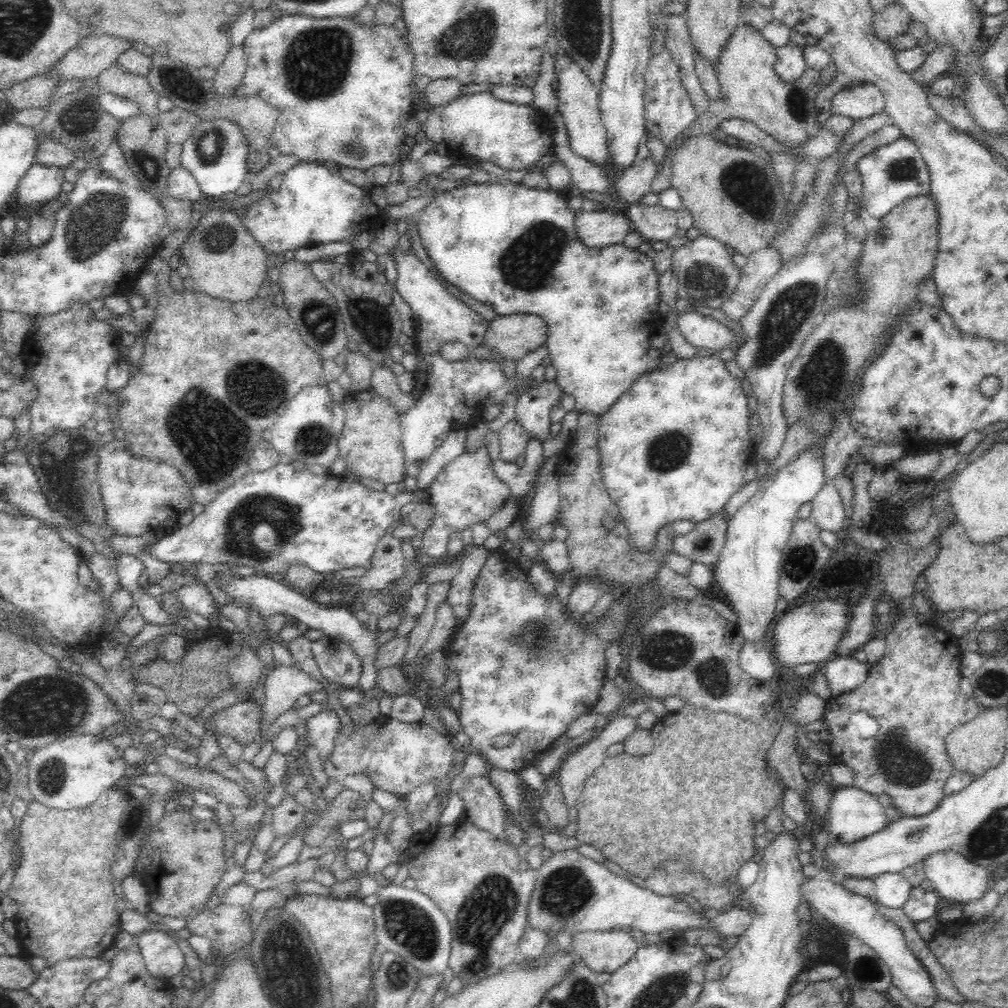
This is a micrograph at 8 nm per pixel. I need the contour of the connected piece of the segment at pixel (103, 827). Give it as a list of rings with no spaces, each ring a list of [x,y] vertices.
[[[121,786],[106,790],[102,796],[80,810],[54,810],[38,803],[30,802],[28,811],[22,817],[20,826],[21,862],[16,866],[16,876],[6,897],[16,903],[14,916],[17,926],[16,939],[22,950],[46,959],[46,966],[71,958],[94,958],[115,943],[120,932],[119,913],[114,909],[117,901],[114,894],[113,875],[110,868],[115,859],[118,844],[118,828],[125,810],[130,807],[130,792]]]

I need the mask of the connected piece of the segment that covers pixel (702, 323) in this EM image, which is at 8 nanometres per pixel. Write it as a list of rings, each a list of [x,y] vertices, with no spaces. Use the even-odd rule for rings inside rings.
[[[687,309],[684,314],[678,314],[677,327],[681,331],[683,338],[688,344],[696,348],[707,348],[717,354],[719,351],[724,349],[734,348],[736,342],[736,334],[734,330],[730,330],[728,326],[724,326],[722,322],[718,322],[710,316],[704,316],[700,312],[692,311]]]

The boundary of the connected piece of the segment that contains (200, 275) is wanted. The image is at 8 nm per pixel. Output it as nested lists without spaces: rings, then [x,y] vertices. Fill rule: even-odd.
[[[210,209],[205,211],[198,225],[191,230],[188,238],[178,251],[181,260],[190,268],[189,277],[193,288],[199,293],[206,294],[214,299],[230,302],[244,302],[254,299],[267,277],[267,251],[253,239],[250,231],[241,223],[241,219],[225,209]],[[214,224],[224,224],[232,228],[234,240],[226,250],[206,250],[206,234]]]

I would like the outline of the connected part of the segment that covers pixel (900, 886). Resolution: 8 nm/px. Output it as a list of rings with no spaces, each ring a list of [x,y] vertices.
[[[885,872],[873,878],[876,883],[874,894],[882,905],[888,908],[900,908],[910,897],[913,887],[897,872]]]

